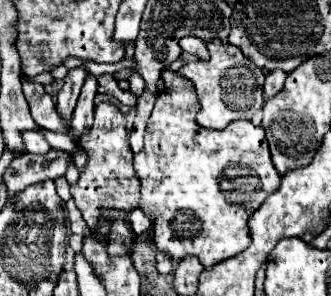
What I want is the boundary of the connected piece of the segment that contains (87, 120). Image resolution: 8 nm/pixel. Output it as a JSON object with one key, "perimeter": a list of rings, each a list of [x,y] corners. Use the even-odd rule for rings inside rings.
{"perimeter":[[[89,74],[85,84],[83,84],[83,90],[79,94],[77,108],[73,112],[71,134],[75,138],[79,138],[79,136],[83,136],[85,132],[91,130],[91,124],[93,124],[93,98],[95,98],[95,94],[97,94],[97,78]]]}

